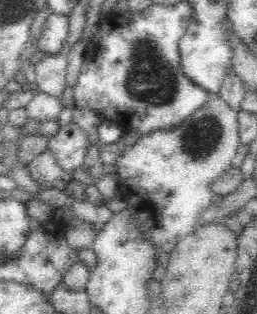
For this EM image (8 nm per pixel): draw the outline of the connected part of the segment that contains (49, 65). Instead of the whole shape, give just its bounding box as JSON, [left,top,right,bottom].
[34,55,67,98]

